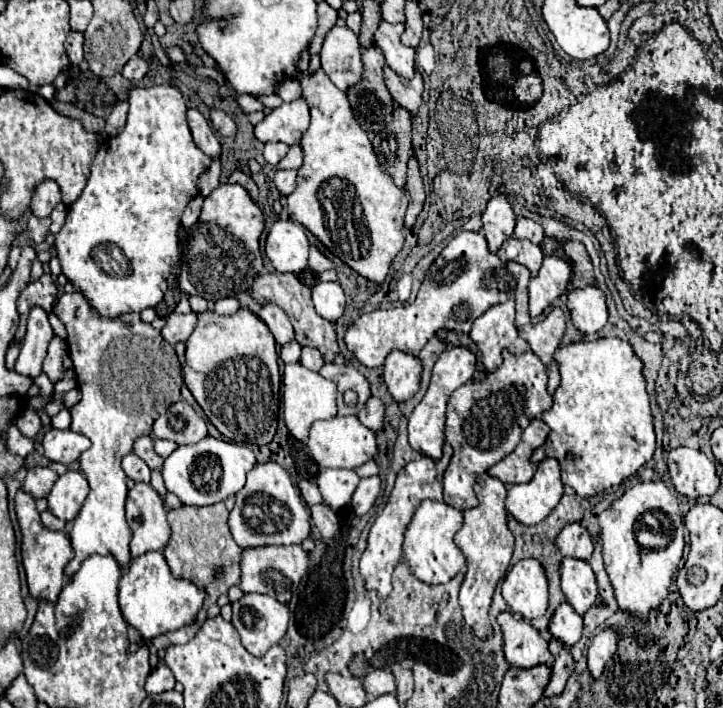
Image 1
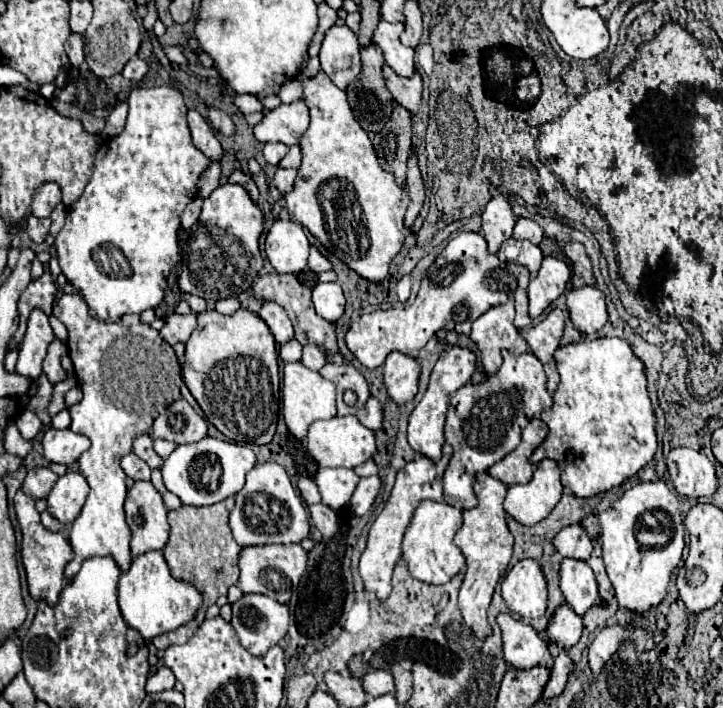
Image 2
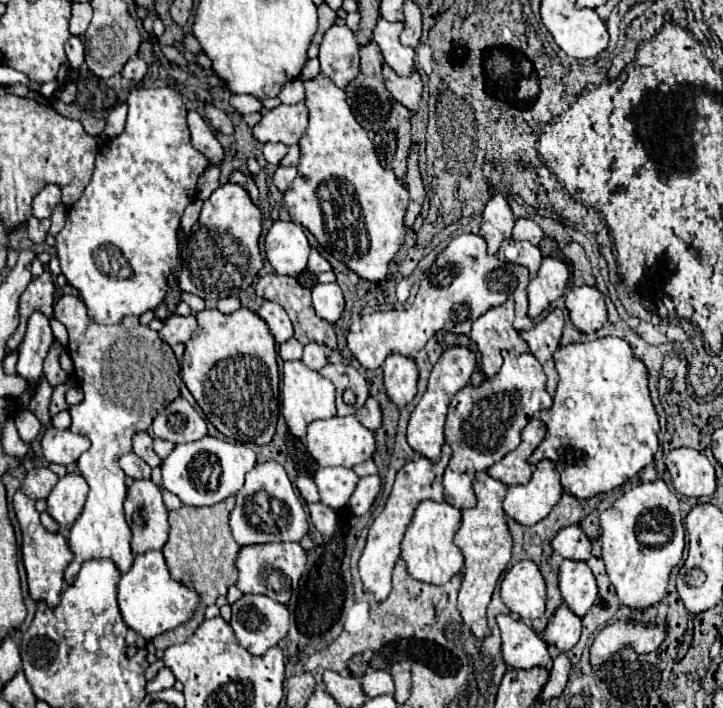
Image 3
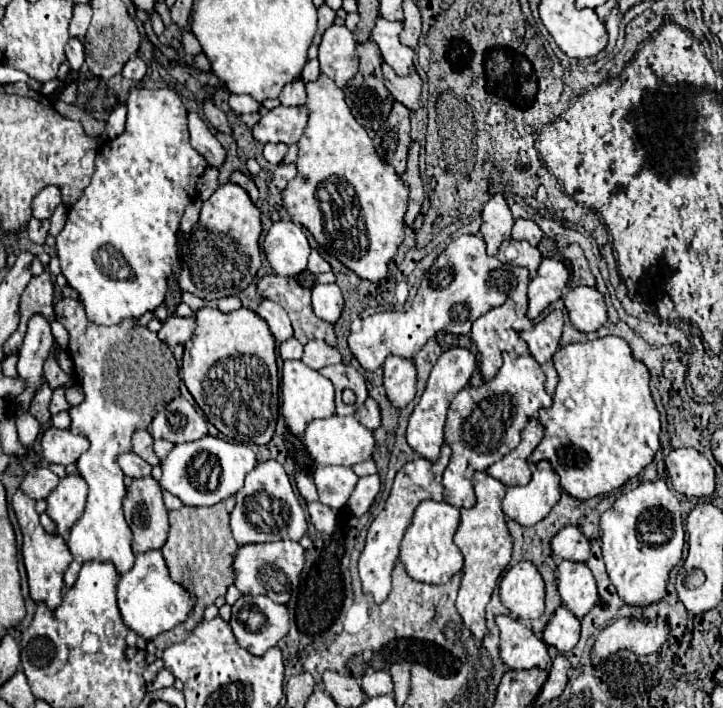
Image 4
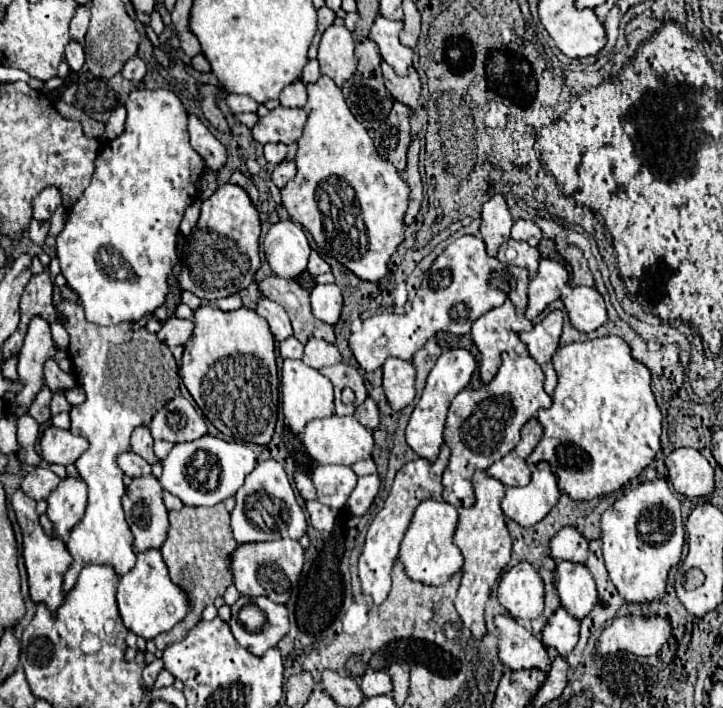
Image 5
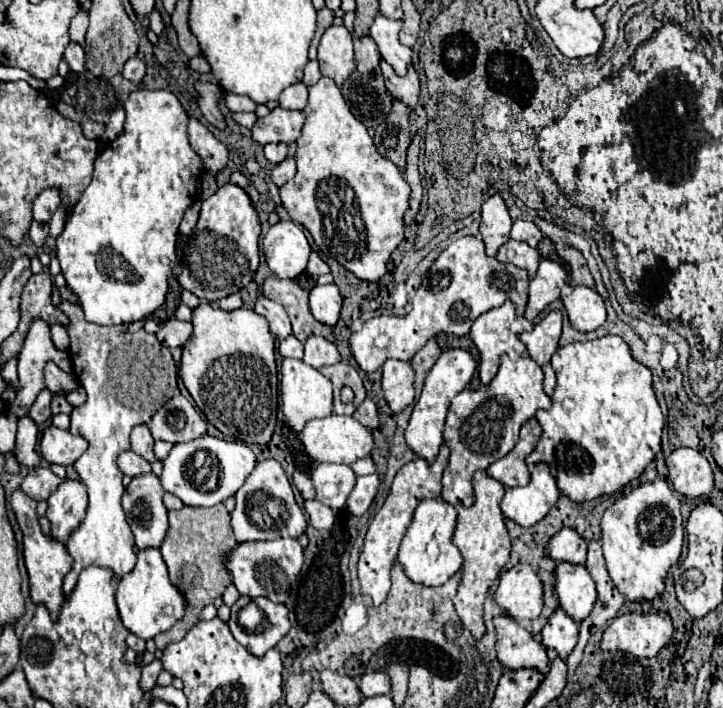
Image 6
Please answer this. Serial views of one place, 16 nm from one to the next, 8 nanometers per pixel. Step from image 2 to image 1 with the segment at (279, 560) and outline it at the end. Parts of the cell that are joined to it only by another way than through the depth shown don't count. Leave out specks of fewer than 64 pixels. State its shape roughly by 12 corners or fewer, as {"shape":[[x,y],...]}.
{"shape":[[298,544],[244,548],[242,592],[286,604],[308,570]]}

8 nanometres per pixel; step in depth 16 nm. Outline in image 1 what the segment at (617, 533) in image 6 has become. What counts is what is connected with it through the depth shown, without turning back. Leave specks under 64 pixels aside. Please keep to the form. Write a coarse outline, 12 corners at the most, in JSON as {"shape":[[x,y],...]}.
{"shape":[[664,482],[600,516],[618,606],[646,620],[668,596],[685,527]]}

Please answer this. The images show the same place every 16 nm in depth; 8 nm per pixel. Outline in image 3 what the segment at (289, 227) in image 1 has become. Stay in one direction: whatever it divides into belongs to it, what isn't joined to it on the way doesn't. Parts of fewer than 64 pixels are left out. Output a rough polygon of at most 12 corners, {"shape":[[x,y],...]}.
{"shape":[[278,220],[264,252],[276,274],[298,276],[310,244],[300,224]]}

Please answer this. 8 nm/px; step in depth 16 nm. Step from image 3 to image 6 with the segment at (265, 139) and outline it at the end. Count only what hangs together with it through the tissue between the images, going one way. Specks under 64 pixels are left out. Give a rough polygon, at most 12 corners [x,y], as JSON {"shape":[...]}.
{"shape":[[276,108],[256,120],[252,138],[292,144],[304,126],[304,112]]}

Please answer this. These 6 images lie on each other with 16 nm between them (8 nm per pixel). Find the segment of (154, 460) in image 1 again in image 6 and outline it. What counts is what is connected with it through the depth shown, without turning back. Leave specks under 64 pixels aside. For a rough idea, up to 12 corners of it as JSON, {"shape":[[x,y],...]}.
{"shape":[[148,424],[132,428],[130,444],[136,454],[154,462],[154,438]]}

